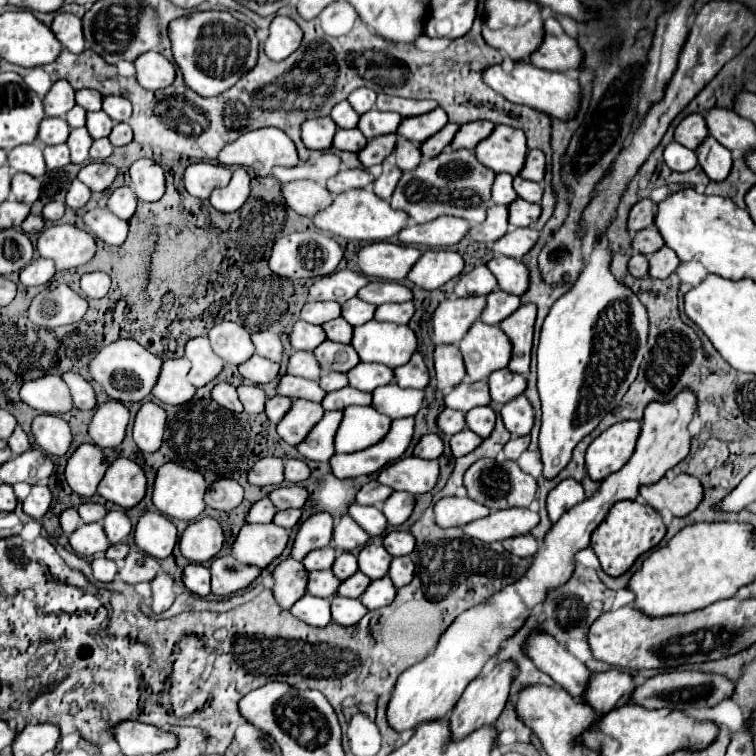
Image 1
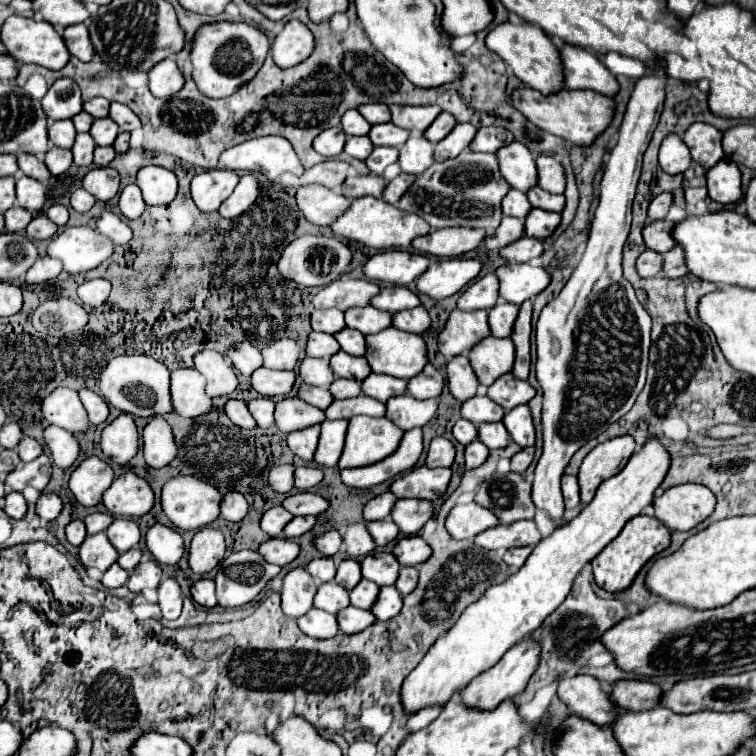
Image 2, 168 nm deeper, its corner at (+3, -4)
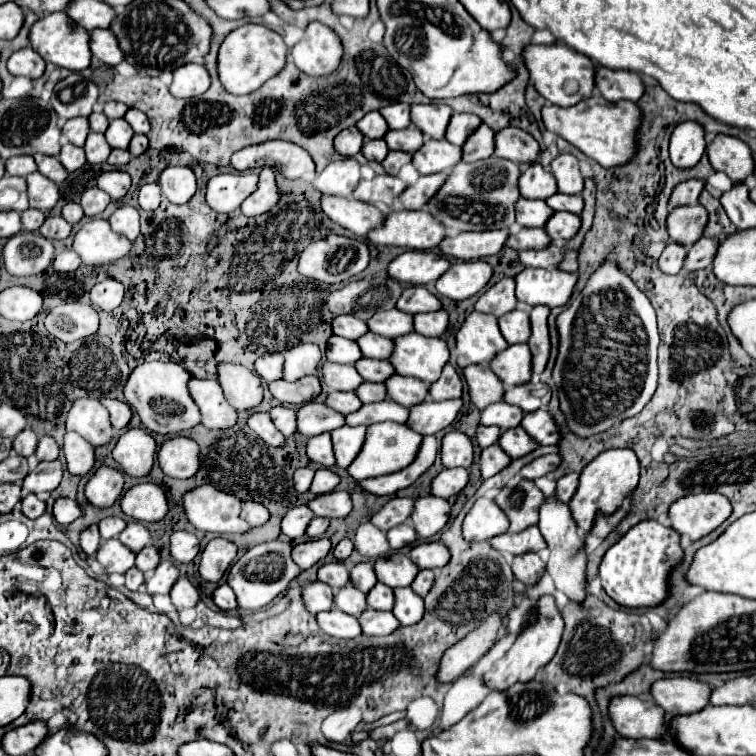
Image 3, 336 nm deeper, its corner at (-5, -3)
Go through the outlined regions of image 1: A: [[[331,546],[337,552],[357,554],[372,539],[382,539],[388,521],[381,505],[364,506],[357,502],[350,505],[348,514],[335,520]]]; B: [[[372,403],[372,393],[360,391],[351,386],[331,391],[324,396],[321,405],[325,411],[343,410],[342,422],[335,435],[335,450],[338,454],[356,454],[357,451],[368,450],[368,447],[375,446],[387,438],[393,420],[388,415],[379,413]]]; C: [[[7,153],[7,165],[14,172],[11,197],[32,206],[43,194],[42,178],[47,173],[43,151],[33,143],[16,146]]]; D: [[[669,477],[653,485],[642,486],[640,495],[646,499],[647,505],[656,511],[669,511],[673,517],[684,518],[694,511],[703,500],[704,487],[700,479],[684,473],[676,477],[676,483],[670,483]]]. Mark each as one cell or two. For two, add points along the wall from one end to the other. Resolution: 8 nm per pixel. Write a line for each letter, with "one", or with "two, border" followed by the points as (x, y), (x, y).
A: two, border (348, 513), (360, 526), (371, 539)
B: two, border (371, 406), (351, 404), (343, 410)
C: two, border (14, 173), (16, 171), (27, 172), (41, 180)
D: one

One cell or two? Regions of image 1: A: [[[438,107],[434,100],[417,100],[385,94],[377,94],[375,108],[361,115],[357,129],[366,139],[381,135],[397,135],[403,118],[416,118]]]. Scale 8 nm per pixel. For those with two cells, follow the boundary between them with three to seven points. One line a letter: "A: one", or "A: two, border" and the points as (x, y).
A: two, border (375, 108), (384, 111), (395, 111), (403, 117)

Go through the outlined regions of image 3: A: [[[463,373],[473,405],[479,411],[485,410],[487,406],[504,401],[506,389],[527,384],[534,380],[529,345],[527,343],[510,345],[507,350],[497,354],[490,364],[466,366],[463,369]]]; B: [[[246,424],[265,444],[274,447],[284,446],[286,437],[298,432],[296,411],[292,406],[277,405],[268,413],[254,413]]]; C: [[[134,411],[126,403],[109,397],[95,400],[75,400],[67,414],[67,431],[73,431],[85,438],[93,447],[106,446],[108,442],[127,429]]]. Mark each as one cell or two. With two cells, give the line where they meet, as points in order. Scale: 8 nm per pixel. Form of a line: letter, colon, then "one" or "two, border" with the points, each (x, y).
A: two, border (488, 364), (497, 376), (506, 388)
B: two, border (268, 412), (268, 416), (274, 426), (285, 437)
C: two, border (100, 400), (100, 403), (108, 412), (110, 424), (115, 432)

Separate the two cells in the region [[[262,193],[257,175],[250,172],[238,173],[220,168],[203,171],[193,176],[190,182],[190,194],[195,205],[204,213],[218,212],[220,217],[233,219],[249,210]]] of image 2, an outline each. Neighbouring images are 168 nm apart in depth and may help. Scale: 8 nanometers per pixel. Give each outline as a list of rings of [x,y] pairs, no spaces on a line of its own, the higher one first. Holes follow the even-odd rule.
[[[220,168],[193,176],[190,194],[195,205],[204,213],[217,212],[239,183],[240,173]]]
[[[250,172],[240,173],[239,183],[237,183],[233,193],[221,203],[217,212],[220,217],[225,219],[233,219],[239,217],[244,211],[249,210],[257,199],[257,196],[262,193],[259,187],[257,175]]]

